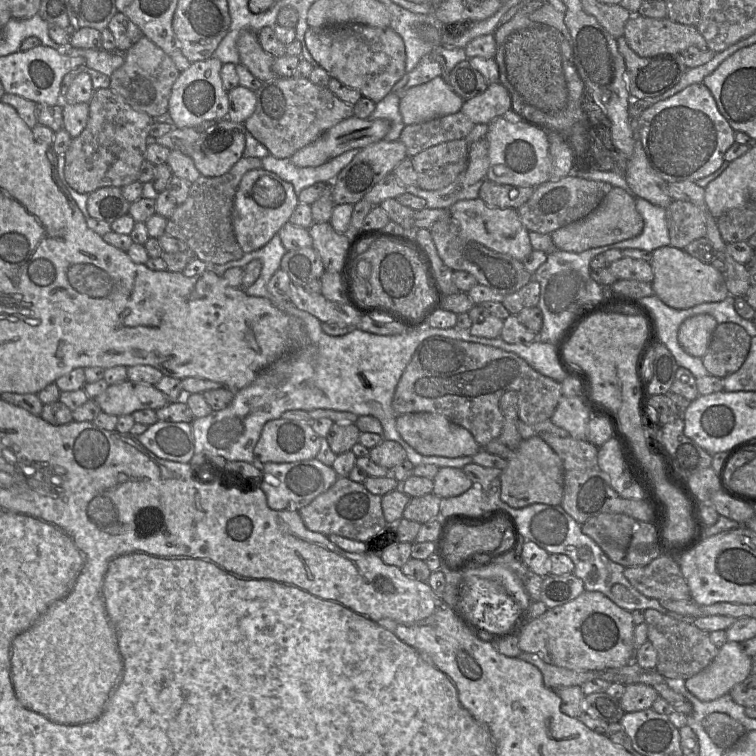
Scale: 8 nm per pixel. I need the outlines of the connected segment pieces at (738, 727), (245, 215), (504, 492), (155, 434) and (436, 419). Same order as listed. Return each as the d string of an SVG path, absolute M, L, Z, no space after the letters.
M719 712L706 716L703 727L712 742L724 751L733 747L747 732L739 721Z
M263 168L250 170L237 189L232 214L235 237L244 253L266 245L289 219L299 203L293 185Z
M533 436L528 439L523 439L518 447L518 449L512 454L512 456L507 459L507 466L502 470L500 476L501 488L500 488L500 499L512 508L520 509L532 504L547 504L550 506L561 505L564 491L564 469L563 464L559 456L552 450L552 448L547 445L539 436Z
M158 420L135 438L155 456L165 460L190 463L195 454L189 422Z
M419 412L399 415L396 417L396 429L406 443L424 456L473 457L481 450L473 435L467 429L440 414Z

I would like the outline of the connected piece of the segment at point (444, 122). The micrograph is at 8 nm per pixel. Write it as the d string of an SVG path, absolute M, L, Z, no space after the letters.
M461 111L426 122L406 125L398 140L406 146L409 158L443 142L466 138L474 123Z

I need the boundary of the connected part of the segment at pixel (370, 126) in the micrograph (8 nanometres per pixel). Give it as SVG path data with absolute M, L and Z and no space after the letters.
M353 115L298 150L290 160L298 167L317 167L348 150L362 149L384 140L390 127L390 122L385 119L368 120Z

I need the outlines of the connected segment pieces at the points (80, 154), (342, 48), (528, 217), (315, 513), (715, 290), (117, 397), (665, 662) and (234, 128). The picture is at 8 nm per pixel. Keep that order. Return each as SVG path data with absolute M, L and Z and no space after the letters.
M110 88L97 89L88 103L89 117L82 133L73 138L64 154L63 177L77 192L90 194L104 187L124 187L137 181L140 167L145 160L146 139L154 118L131 107L119 94Z
M359 23L308 26L304 39L314 60L331 78L356 89L374 103L383 100L406 73L404 41L390 27L377 28Z
M568 175L558 181L547 181L537 186L530 199L517 211L528 231L551 234L553 231L587 217L612 189L603 181L594 181Z
M338 477L326 492L298 512L306 528L313 532L335 534L365 543L375 541L376 544L379 539L387 539L385 531L390 527L384 518L381 497L369 492L363 483L354 482L348 477Z
M672 246L660 247L652 252L650 261L654 273L652 288L664 304L674 309L687 309L703 303L715 303L729 295L724 274L711 264L704 264L683 249Z
M130 380L108 385L108 387L93 400L101 410L109 415L127 415L137 410L157 410L170 401L164 393L151 384L139 384Z
M646 609L643 613L648 628L648 641L653 644L658 655L655 670L664 678L686 680L705 669L717 655L718 648L711 642L709 632L675 620L655 609Z
M225 118L217 122L206 122L198 128L173 127L165 135L156 138L155 143L191 157L202 176L217 177L228 172L243 157L246 131L244 123L235 123Z

